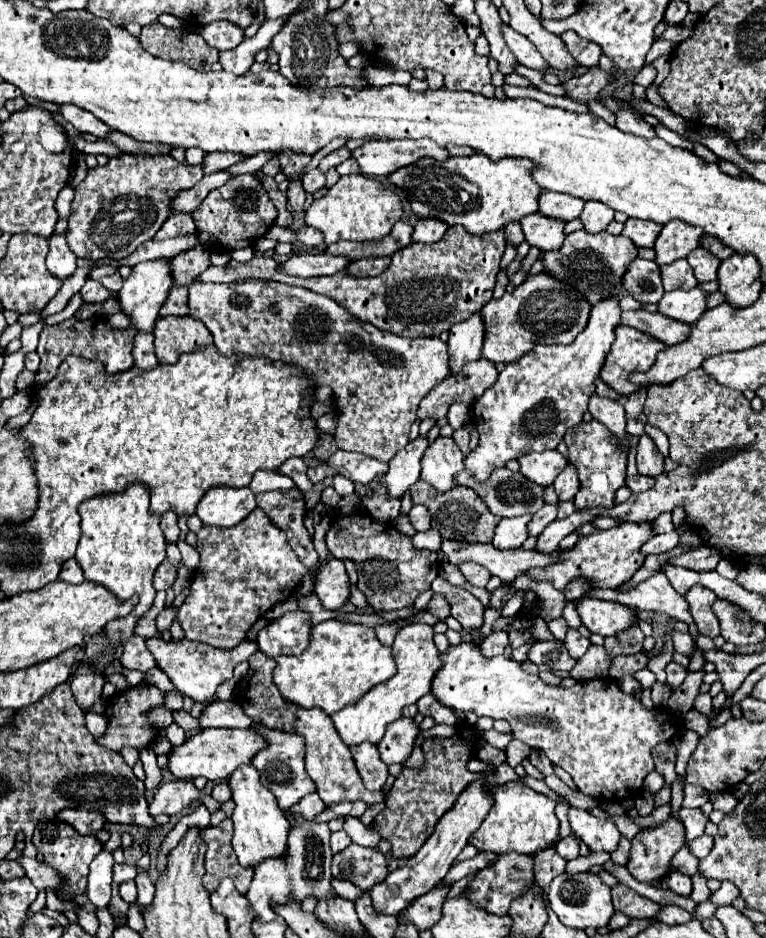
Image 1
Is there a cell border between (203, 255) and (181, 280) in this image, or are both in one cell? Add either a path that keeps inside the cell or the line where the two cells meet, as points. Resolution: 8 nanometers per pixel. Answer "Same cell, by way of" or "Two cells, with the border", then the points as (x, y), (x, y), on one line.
Same cell, by way of (193, 269)

